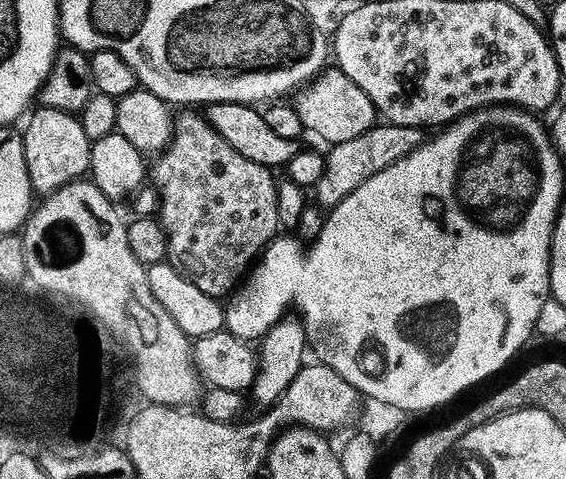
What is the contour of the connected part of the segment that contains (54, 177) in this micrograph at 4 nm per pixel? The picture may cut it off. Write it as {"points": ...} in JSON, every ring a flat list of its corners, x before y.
{"points":[[39,106,30,111,26,122,27,127,21,130,25,164,29,168,31,188,36,195,51,194,62,185,82,179,90,171,92,140,85,136,82,121,72,111]]}

